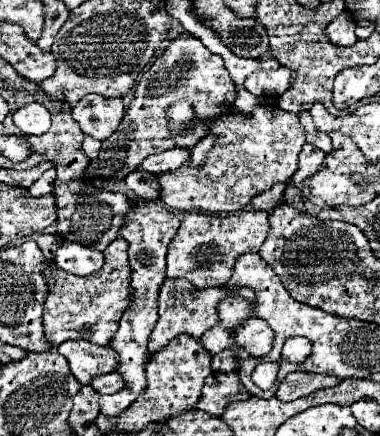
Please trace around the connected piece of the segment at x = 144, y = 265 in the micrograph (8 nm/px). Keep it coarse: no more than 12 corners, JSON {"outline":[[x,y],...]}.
{"outline":[[140,201],[120,229],[134,293],[110,347],[124,389],[100,397],[118,415],[146,387],[148,337],[180,227],[164,203]]}

